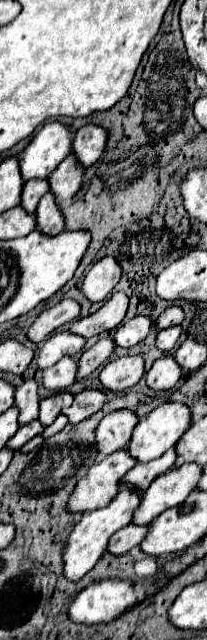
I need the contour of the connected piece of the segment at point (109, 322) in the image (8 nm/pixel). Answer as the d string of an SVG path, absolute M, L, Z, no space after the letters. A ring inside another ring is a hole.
M114 293L96 313L88 315L88 317L82 317L82 319L76 319L72 325L70 325L70 331L72 333L78 333L82 337L96 337L104 331L110 331L114 327L118 327L126 315L126 309L128 309L128 295L126 293Z

